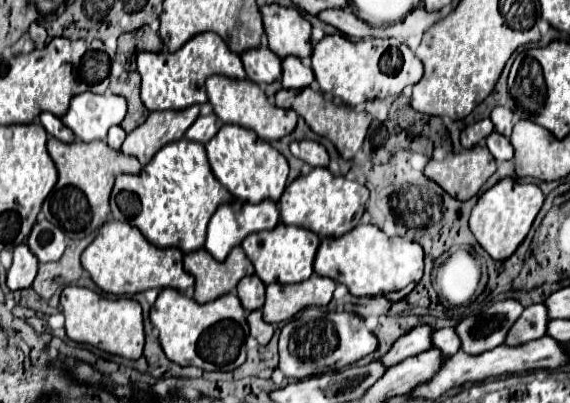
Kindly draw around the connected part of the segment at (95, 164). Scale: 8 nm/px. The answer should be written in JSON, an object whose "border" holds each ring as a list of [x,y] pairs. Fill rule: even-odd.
{"border":[[[49,137],[47,141],[47,151],[59,171],[59,181],[53,193],[49,195],[49,211],[53,219],[57,221],[59,229],[69,239],[87,237],[107,221],[109,195],[113,189],[113,181],[119,173],[139,173],[141,171],[139,159],[111,149],[105,142],[106,137],[91,141],[91,143],[79,141],[77,137],[75,137],[75,143],[61,143],[55,137]]]}

